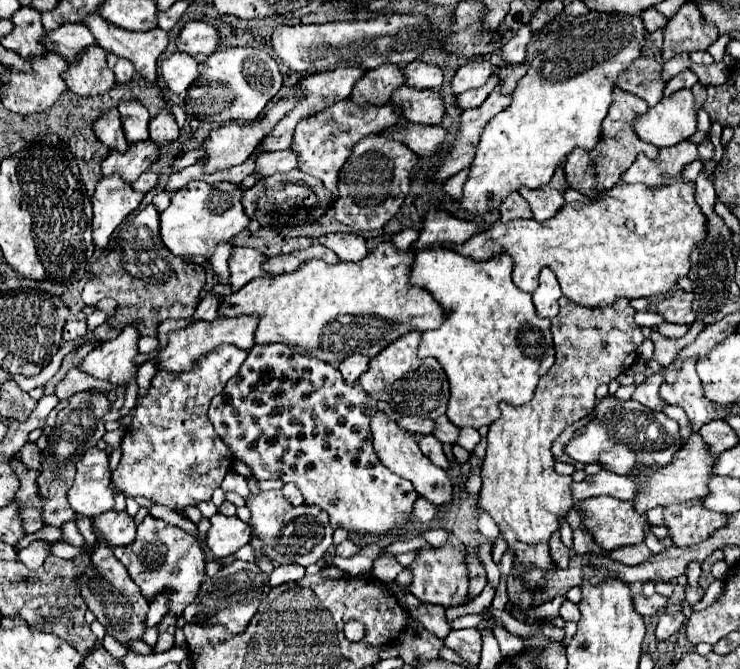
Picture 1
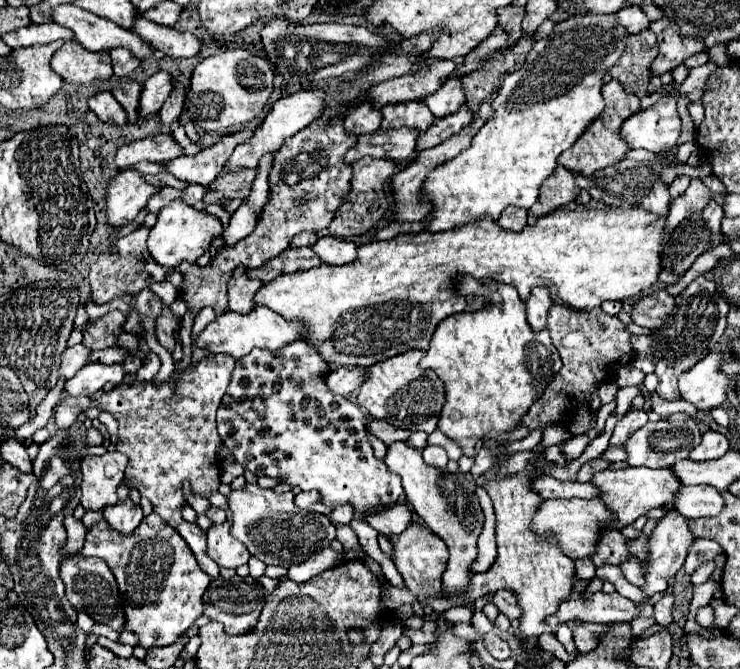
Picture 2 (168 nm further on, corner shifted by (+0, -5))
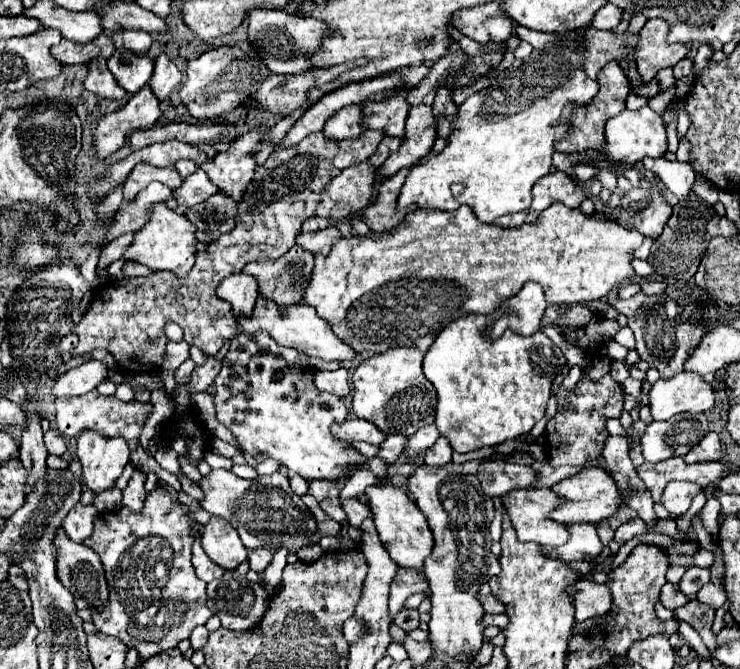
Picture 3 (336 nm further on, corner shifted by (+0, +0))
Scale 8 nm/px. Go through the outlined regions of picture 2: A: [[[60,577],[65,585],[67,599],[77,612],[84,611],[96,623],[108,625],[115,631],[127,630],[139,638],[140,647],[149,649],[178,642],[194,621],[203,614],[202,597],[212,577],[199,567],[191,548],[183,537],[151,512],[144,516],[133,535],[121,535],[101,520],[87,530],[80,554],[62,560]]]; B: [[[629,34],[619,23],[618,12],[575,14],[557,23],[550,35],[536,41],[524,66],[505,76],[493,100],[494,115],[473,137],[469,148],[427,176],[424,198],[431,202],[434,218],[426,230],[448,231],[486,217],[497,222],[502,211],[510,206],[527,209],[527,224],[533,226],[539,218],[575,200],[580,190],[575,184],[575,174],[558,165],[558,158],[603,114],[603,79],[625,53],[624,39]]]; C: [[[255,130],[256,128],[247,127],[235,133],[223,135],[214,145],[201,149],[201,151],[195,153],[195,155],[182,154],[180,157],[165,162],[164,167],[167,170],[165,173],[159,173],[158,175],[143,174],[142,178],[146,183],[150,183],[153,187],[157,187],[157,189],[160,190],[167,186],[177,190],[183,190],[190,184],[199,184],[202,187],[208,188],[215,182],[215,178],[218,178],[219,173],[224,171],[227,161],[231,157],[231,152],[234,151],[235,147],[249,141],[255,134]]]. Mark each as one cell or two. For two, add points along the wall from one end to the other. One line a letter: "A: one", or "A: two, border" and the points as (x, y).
A: two, border (79, 554), (83, 556), (98, 556), (114, 574), (122, 603), (125, 606), (124, 629)
B: two, border (558, 165), (541, 184), (536, 201), (528, 210)
C: two, border (166, 172), (174, 174), (188, 185)

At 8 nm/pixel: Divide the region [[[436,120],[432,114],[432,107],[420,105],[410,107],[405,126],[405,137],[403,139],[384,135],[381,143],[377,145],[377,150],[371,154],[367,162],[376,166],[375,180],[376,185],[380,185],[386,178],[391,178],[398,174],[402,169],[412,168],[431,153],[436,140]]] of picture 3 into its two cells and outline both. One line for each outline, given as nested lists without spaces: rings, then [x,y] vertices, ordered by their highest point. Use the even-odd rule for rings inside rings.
[[[420,105],[410,107],[405,126],[405,137],[401,147],[392,152],[376,170],[376,185],[391,178],[402,169],[412,168],[431,153],[436,140],[436,120],[432,107]]]
[[[384,135],[381,143],[377,145],[377,150],[375,150],[374,154],[371,154],[369,159],[367,159],[367,162],[373,166],[376,166],[378,169],[379,166],[383,164],[383,161],[387,160],[388,156],[390,156],[392,152],[399,150],[401,142],[403,142],[402,139]]]

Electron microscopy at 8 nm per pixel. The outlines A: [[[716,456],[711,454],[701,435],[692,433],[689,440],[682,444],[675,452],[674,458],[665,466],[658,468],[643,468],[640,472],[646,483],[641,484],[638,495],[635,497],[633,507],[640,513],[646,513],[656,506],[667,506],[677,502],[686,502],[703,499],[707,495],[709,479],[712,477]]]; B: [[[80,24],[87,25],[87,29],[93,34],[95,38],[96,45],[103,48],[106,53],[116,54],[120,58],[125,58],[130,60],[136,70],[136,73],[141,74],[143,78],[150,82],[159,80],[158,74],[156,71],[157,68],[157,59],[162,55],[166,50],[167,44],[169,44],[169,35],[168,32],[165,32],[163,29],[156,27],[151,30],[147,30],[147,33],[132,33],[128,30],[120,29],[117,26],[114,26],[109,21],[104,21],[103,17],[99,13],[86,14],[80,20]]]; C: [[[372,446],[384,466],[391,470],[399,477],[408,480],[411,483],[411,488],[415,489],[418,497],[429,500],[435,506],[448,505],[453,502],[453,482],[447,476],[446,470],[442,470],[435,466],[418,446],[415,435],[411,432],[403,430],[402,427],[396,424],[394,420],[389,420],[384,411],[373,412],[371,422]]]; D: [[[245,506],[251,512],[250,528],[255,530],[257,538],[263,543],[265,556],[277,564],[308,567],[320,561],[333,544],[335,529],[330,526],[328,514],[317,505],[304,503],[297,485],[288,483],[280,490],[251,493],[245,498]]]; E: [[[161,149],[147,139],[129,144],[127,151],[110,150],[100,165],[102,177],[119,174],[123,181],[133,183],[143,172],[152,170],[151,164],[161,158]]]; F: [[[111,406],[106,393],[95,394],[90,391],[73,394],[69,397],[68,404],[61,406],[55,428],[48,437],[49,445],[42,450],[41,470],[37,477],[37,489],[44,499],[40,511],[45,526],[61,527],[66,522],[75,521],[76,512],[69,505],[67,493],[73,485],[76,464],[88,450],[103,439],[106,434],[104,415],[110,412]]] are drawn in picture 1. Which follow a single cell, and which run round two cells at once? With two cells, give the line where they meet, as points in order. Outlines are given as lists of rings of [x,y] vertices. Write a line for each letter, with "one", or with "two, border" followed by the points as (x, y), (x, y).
A: one
B: one
C: one
D: two, border (282, 489), (282, 493), (292, 503), (303, 503)
E: one
F: one

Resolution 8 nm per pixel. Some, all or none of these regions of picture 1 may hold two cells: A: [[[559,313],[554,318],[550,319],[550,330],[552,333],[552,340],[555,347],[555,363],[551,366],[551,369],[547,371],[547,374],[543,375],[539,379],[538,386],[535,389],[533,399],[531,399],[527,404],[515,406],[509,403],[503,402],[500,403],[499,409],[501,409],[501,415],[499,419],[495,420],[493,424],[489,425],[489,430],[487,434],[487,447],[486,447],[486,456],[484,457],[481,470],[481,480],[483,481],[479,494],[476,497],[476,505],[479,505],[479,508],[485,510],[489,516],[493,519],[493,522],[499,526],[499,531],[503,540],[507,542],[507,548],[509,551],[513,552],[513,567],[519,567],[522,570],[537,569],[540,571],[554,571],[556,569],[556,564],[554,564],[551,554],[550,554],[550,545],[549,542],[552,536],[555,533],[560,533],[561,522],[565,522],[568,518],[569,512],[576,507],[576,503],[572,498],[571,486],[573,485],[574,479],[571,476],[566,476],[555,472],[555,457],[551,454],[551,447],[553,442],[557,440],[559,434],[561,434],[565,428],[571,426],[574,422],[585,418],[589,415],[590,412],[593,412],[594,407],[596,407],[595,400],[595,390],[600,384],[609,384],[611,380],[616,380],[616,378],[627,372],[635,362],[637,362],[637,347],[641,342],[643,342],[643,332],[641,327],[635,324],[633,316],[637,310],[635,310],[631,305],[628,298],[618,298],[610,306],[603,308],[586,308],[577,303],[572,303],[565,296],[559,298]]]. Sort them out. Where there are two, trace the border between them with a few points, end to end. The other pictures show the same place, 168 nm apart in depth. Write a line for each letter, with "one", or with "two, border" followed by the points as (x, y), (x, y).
A: one

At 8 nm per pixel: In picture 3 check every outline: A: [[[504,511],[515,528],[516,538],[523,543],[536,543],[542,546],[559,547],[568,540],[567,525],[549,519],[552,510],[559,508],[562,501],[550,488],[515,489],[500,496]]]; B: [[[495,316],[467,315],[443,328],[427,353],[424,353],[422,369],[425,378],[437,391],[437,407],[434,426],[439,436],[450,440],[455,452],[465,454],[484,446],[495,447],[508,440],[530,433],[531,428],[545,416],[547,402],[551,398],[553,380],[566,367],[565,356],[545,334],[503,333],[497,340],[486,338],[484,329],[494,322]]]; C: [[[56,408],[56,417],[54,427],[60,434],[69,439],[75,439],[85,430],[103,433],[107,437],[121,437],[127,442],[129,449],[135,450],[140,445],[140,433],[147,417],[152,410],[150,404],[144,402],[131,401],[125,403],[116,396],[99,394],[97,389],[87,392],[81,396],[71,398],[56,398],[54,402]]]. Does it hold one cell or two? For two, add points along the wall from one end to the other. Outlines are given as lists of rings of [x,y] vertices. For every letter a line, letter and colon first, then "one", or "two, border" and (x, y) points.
A: one
B: one
C: one

